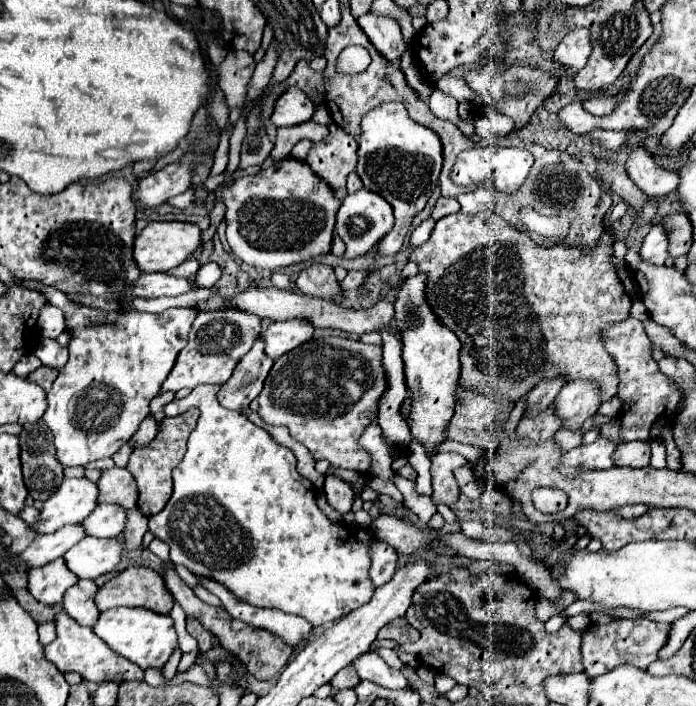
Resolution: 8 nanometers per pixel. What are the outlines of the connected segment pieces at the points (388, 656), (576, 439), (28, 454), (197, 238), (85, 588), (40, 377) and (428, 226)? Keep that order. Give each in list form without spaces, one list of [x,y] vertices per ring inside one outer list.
[[[380,647],[377,652],[379,653],[379,656],[386,661],[386,663],[395,670],[400,670],[402,667],[402,662],[397,656],[397,654],[394,652],[393,649],[387,649]]]
[[[578,428],[578,432],[570,432],[570,430],[560,430],[560,432],[556,432],[556,444],[560,446],[560,450],[564,450],[564,452],[568,452],[568,450],[572,450],[572,448],[576,448],[576,446],[580,446],[582,444],[582,436],[584,436],[584,432]]]
[[[38,420],[36,424],[24,424],[20,434],[20,458],[22,474],[30,496],[38,502],[48,500],[52,492],[64,480],[64,468],[56,460],[56,448],[52,444],[52,430]]]
[[[150,222],[134,240],[134,260],[142,272],[166,272],[188,260],[202,246],[202,230],[192,222]]]
[[[80,580],[64,594],[64,610],[82,626],[96,624],[100,610],[96,608],[94,596],[98,592],[98,584],[94,580]]]
[[[40,366],[40,368],[36,368],[32,374],[28,374],[28,380],[34,382],[34,384],[40,384],[40,386],[48,392],[48,390],[52,388],[56,376],[58,376],[58,370],[52,370],[52,368],[48,368],[48,366]]]
[[[431,217],[416,227],[411,234],[410,245],[418,247],[426,242],[435,227],[436,221]]]

